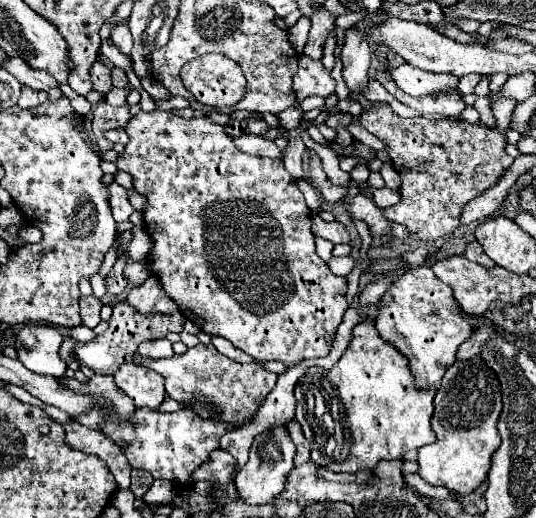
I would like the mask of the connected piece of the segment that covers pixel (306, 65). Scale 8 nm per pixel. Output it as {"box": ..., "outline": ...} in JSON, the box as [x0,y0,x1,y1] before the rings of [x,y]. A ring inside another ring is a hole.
{"box":[294,56,334,106],"outline":[[[302,56],[298,60],[298,72],[294,76],[294,92],[296,92],[296,106],[308,96],[330,96],[334,92],[334,78],[328,70],[324,70],[320,60],[312,60],[310,56]]]}

